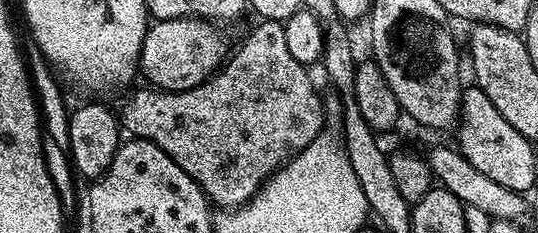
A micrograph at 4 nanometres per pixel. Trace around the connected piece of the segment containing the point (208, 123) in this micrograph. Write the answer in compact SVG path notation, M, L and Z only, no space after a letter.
M265 19L259 20L257 23L259 25L247 35L246 42L235 53L233 50L232 56L223 64L222 68L204 83L179 93L168 93L166 90L157 87L138 89L135 93L127 92L125 94L125 96L127 95L126 102L122 105L122 113L120 109L121 128L125 132L127 129L130 132L127 134L131 138L156 143L156 147L160 147L160 151L164 151L180 168L188 171L190 178L206 192L206 196L215 206L222 205L218 207L226 211L237 209L239 205L248 204L257 195L258 190L265 185L269 177L273 177L286 162L302 153L304 147L308 147L312 143L312 139L316 139L324 129L324 125L322 125L322 117L324 118L323 98L318 98L318 93L314 90L314 81L310 78L311 70L307 66L301 65L296 59L292 59L292 51L288 51L288 35L286 34L285 24L280 21L267 21Z

